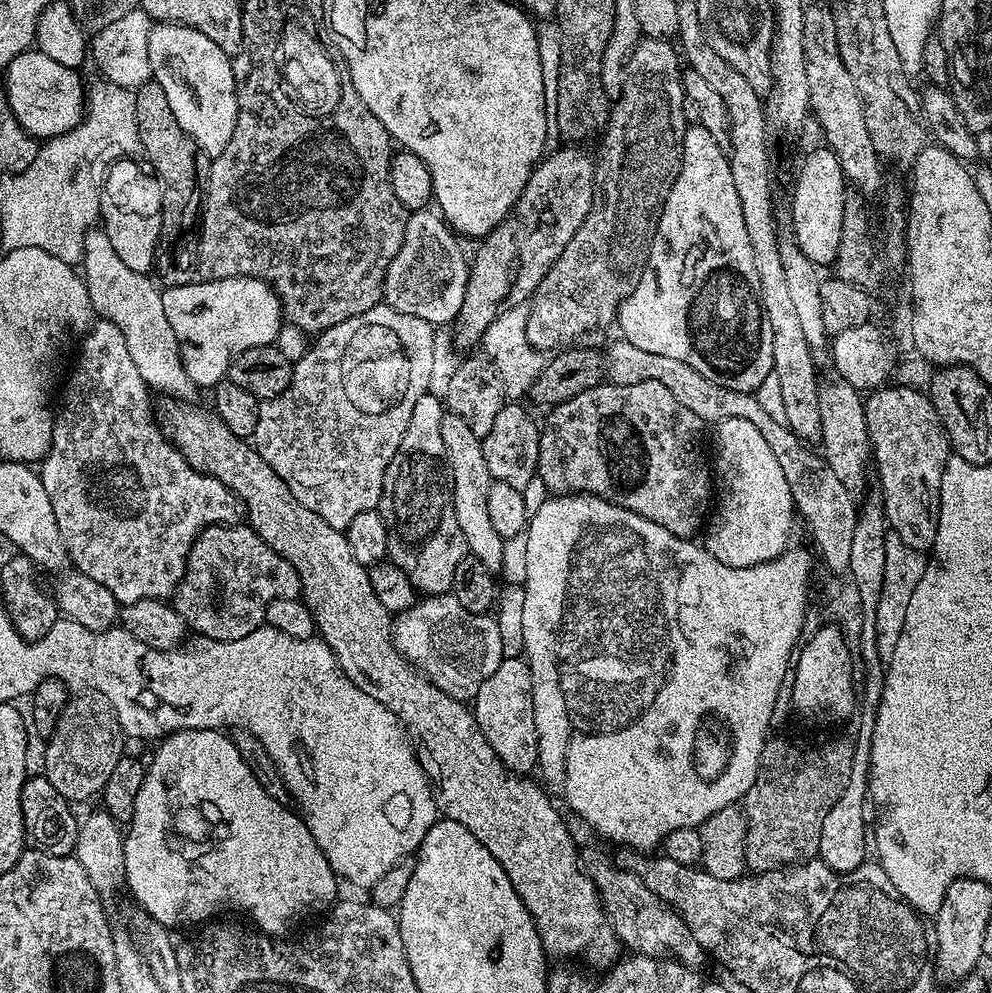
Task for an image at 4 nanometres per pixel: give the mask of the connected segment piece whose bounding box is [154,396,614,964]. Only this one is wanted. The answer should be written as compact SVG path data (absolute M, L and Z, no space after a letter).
M164 396L155 401L154 411L157 421L166 429L168 439L184 455L186 462L190 462L190 466L199 472L218 478L218 482L228 487L240 501L251 528L281 558L290 562L290 566L294 566L300 579L302 600L312 611L316 632L324 643L331 646L336 661L350 682L366 690L370 698L382 702L382 706L389 708L404 725L404 731L408 733L408 739L416 750L416 758L429 778L439 811L447 819L457 820L466 826L470 834L474 834L474 838L478 838L478 842L482 842L500 863L506 878L510 878L518 898L522 898L530 918L536 924L545 956L585 956L592 964L600 964L608 959L611 961L614 945L612 923L604 912L599 895L588 896L590 881L580 866L578 844L572 841L572 832L567 822L552 805L553 797L539 783L536 785L534 781L528 780L532 778L527 775L509 772L486 742L482 730L476 724L473 709L465 701L456 700L442 691L398 651L392 640L393 613L388 612L386 606L378 602L378 598L374 598L374 586L370 586L368 568L360 564L354 554L350 554L350 542L343 531L318 518L314 510L306 510L306 506L302 506L302 502L290 494L286 482L282 482L282 478L278 478L278 474L274 474L274 470L270 470L268 463L256 453L255 447L245 437L230 434L230 430L216 417L215 411L208 409L207 412L196 406L192 402L175 400L173 396Z

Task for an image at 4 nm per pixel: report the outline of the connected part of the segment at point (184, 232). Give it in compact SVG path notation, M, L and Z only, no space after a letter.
M149 82L135 89L135 93L140 146L143 155L148 155L147 163L154 169L154 175L164 190L164 205L160 211L160 243L156 246L154 272L164 288L186 286L198 276L196 263L200 245L198 225L202 215L202 153L194 138L178 126L170 110L170 102L166 102L166 94L162 94L162 86Z

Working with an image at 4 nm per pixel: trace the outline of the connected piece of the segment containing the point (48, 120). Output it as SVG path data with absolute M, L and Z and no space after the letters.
M29 50L18 54L8 67L3 69L4 84L2 90L8 95L8 105L18 122L30 135L37 138L64 136L74 126L80 124L86 107L86 84L80 81L81 73L75 68L62 66L62 62L54 62L54 58L46 58L39 50Z

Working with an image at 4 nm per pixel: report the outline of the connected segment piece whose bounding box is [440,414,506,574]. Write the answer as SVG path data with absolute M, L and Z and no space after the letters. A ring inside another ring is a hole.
M448 414L444 417L444 423L440 425L442 430L442 442L445 449L450 453L450 479L452 482L452 501L454 502L454 514L458 518L458 526L462 526L462 538L466 538L466 546L469 553L486 566L494 574L499 573L499 568L504 564L505 537L494 530L490 522L488 501L490 486L493 478L490 470L486 470L486 458L482 458L480 440L462 422L462 418Z

